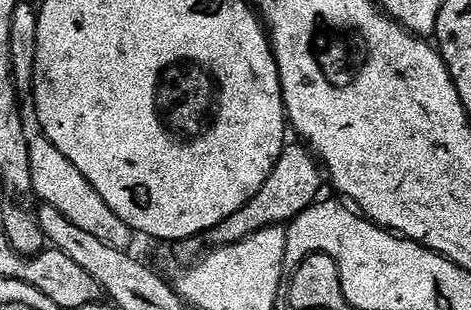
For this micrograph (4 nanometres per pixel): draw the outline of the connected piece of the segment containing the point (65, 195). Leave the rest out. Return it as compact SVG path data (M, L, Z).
M32 135L29 136L28 141L32 176L31 192L40 196L39 200L43 204L58 207L58 211L62 211L62 215L66 215L70 223L82 227L82 231L87 231L89 235L102 239L102 243L131 250L134 230L126 223L122 223L122 219L118 219L118 215L114 215L110 207L106 207L106 199L102 199L98 191L94 191L86 175L82 175L82 171L78 171L78 167L74 167L74 163L70 163L70 159L66 159L66 155L62 155L62 151L58 151L58 147L50 143L50 139L46 139L43 135Z

